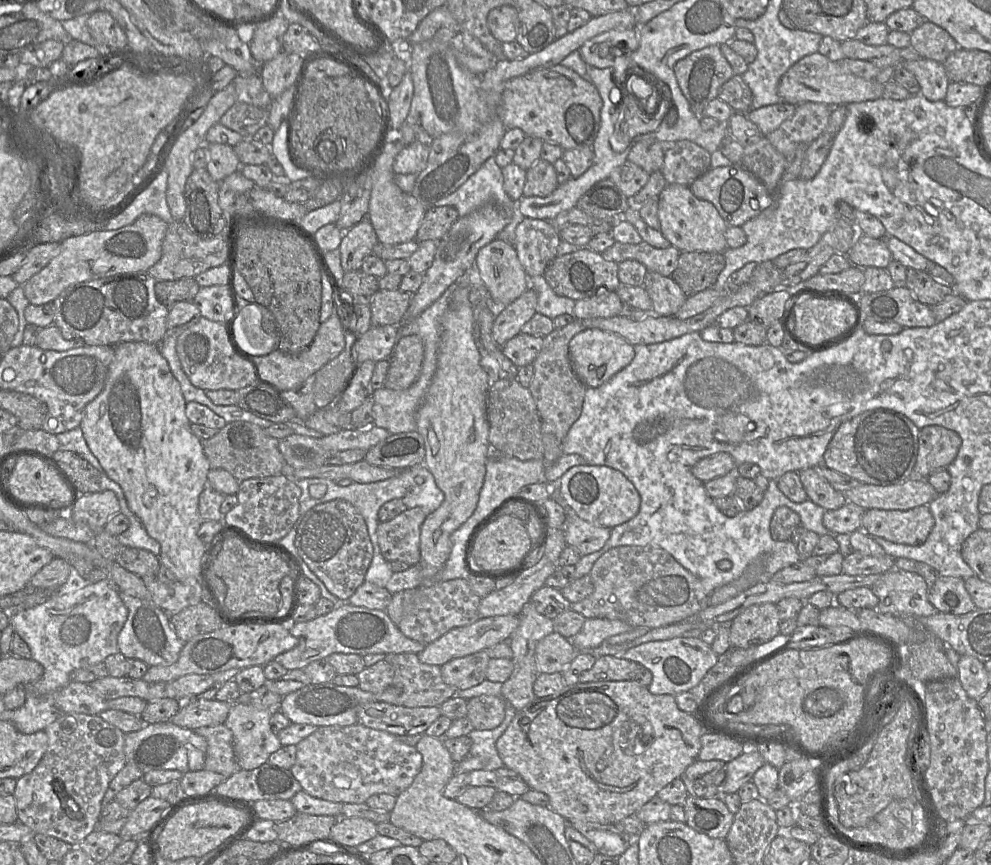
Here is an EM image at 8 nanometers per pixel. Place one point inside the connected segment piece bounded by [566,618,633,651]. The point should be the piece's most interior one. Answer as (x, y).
(594, 631)

